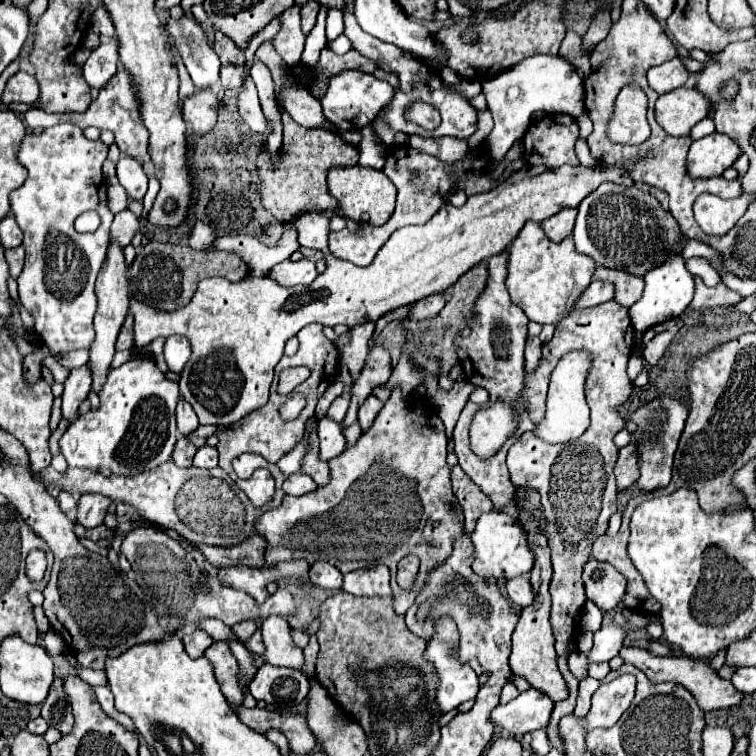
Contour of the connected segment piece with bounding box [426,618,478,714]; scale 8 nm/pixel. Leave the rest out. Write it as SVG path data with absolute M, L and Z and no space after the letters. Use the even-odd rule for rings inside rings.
M442 618L436 624L436 636L434 640L426 646L426 660L434 664L436 674L438 674L438 688L436 688L436 702L440 706L440 714L446 714L454 710L458 704L472 700L478 694L478 676L474 670L466 664L460 664L458 658L452 654L452 648L458 646L458 630L456 624L450 618Z

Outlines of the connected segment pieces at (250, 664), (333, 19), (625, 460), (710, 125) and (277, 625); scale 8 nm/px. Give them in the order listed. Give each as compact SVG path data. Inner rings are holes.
M230 640L228 642L231 652L236 657L241 673L246 678L246 683L243 686L243 691L248 691L249 683L257 672L254 660L250 651L237 640Z
M328 8L328 16L326 16L326 38L334 40L342 34L344 24L342 24L342 12L338 8Z
M632 444L620 448L618 452L620 454L618 454L618 460L614 466L614 474L616 474L616 482L618 482L618 492L622 492L638 480L638 454L636 454L636 446L632 446Z
M704 118L702 122L698 122L696 126L694 126L694 130L690 130L690 138L692 140L700 140L700 138L704 138L704 136L708 136L708 134L712 134L714 132L714 122L712 122L712 118Z
M270 616L264 620L262 628L262 638L266 644L266 656L264 660L274 666L284 666L284 668L294 668L302 672L302 662L304 654L302 650L294 644L290 636L290 626L284 618L280 616Z

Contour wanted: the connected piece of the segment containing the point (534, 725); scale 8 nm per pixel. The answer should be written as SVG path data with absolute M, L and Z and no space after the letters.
M528 688L508 704L500 704L492 710L492 722L504 728L510 736L524 736L526 732L544 730L550 722L554 702L540 694L540 690Z

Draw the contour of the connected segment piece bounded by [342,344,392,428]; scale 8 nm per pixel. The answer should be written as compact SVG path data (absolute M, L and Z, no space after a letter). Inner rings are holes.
M380 344L374 346L368 354L366 366L360 372L358 380L352 384L352 404L348 408L348 414L342 422L342 428L348 428L350 424L356 422L356 412L362 406L362 402L370 396L370 392L380 386L386 384L388 378L392 374L392 362L390 362L390 354L386 348L382 348Z

